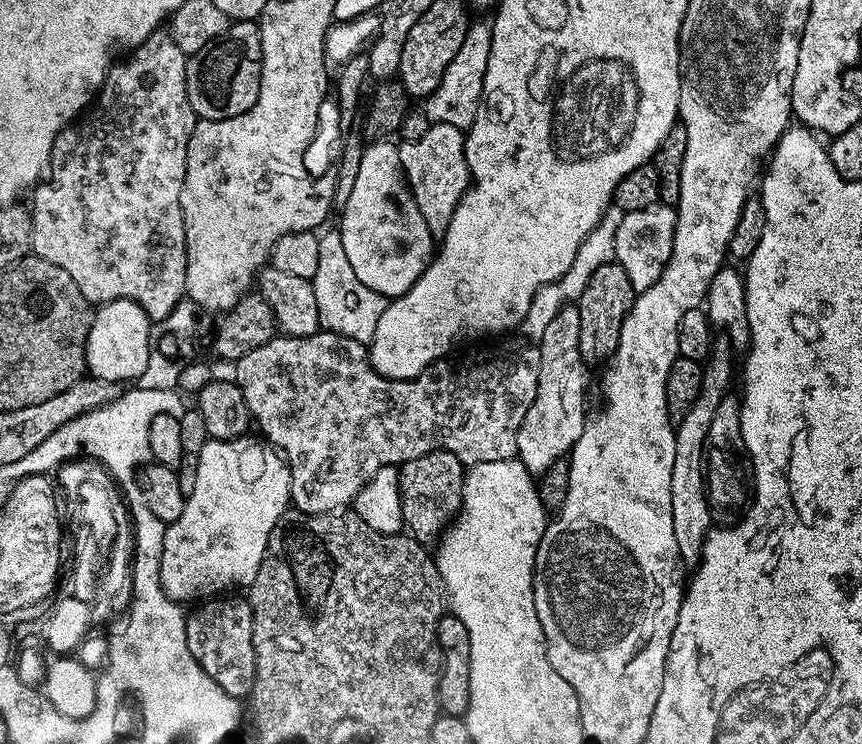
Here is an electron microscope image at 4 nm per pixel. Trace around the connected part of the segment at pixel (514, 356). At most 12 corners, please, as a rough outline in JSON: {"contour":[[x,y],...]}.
{"contour":[[335,332],[235,361],[295,511],[378,470],[516,456],[538,390],[523,338],[389,380]]}

